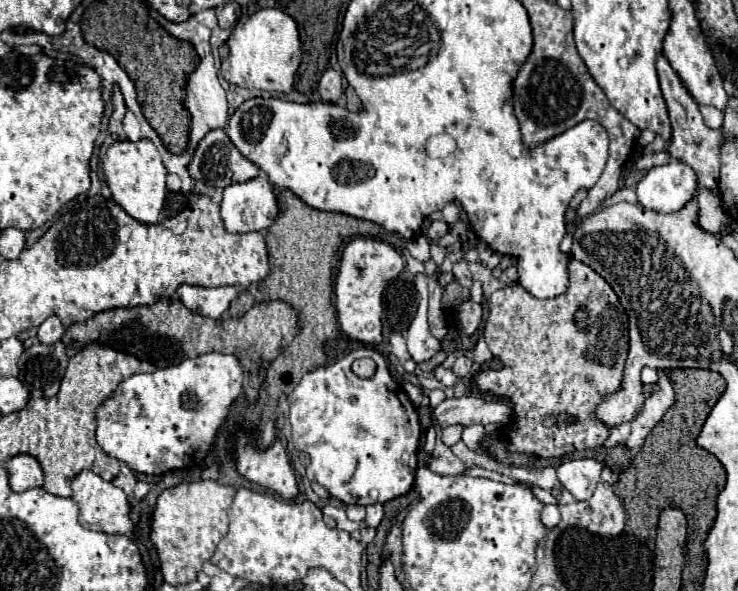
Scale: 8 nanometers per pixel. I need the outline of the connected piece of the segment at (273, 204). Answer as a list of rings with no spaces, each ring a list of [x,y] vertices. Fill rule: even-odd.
[[[265,173],[223,191],[221,219],[229,233],[265,231],[277,217],[277,199]]]

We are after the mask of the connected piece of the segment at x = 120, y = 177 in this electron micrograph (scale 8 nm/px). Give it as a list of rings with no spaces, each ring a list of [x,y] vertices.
[[[149,139],[139,141],[115,141],[103,157],[103,175],[113,199],[137,221],[155,223],[165,203],[165,175],[167,169],[161,163],[157,147]]]

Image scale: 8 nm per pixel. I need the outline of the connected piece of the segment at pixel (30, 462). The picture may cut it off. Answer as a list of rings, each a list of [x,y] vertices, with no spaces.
[[[15,455],[9,461],[5,461],[3,467],[9,475],[9,487],[15,493],[21,493],[21,491],[43,485],[41,465],[31,455]]]

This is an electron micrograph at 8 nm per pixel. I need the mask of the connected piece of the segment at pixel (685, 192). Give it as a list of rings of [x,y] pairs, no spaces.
[[[683,161],[653,167],[637,185],[639,203],[659,213],[683,209],[697,193],[697,173]]]

